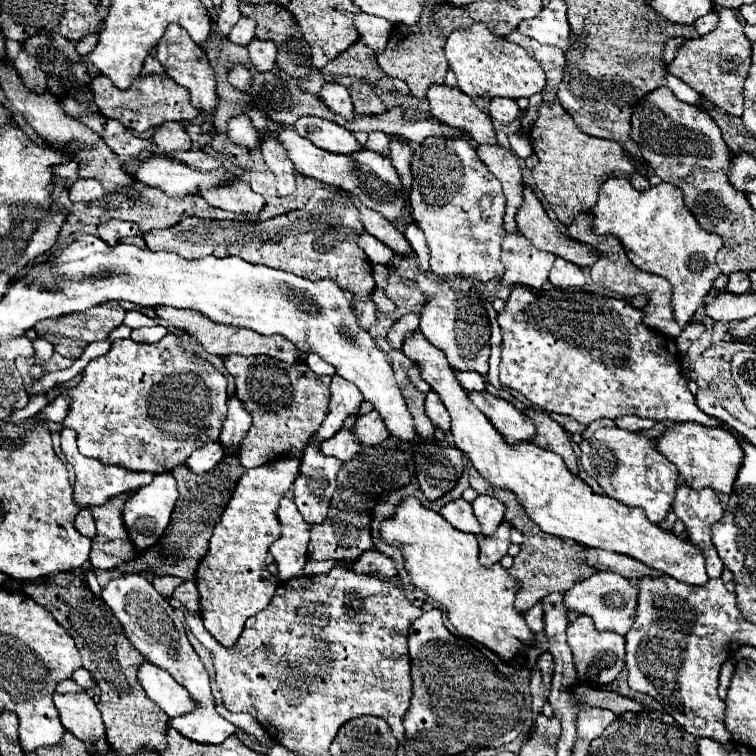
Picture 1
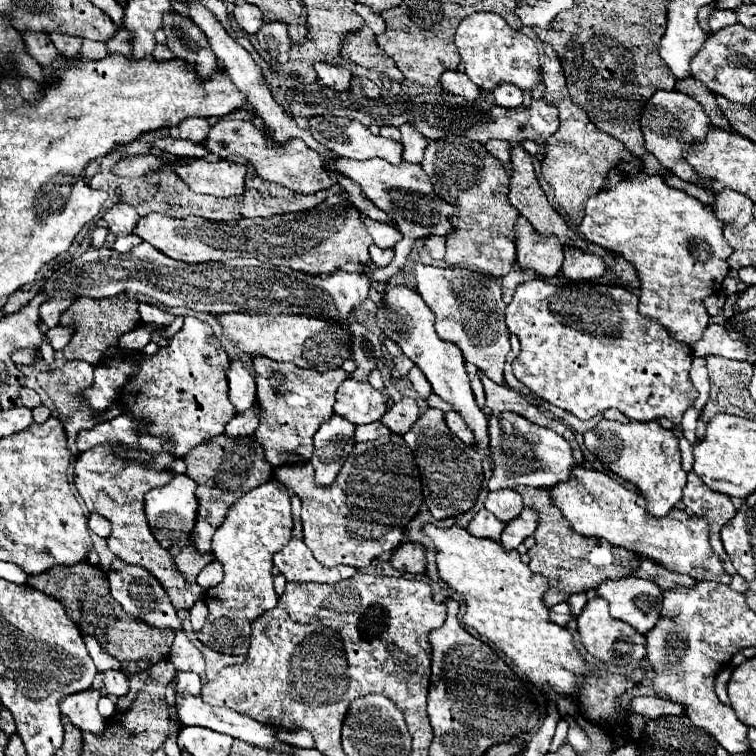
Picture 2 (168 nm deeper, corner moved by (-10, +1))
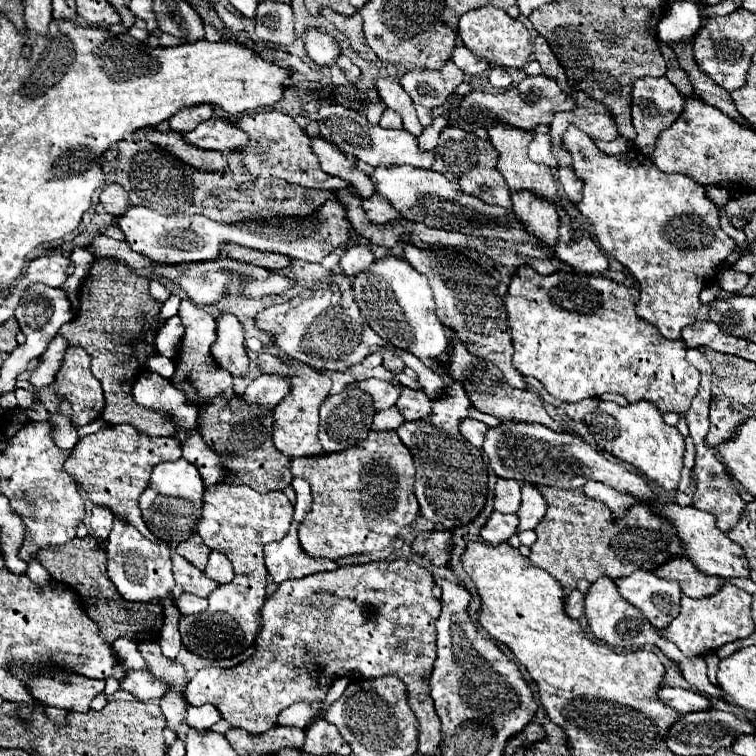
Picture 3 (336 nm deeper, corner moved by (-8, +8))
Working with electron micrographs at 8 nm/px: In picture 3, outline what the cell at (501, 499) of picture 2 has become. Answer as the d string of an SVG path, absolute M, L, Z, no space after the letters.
M499 478L495 484L493 508L501 514L513 514L519 510L521 504L521 486L517 480L503 480Z

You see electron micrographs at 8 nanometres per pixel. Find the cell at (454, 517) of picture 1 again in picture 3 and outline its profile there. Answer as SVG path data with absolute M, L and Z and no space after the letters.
M491 512L489 520L485 522L485 526L481 528L481 538L489 544L501 544L507 542L515 530L517 530L519 518L517 514L499 514L499 512Z

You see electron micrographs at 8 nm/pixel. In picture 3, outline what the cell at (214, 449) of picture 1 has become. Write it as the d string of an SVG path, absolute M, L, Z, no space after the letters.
M261 374L259 378L255 378L247 390L239 396L245 404L249 406L265 406L265 408L273 408L277 406L277 402L289 392L289 380L281 378L281 376L267 376Z

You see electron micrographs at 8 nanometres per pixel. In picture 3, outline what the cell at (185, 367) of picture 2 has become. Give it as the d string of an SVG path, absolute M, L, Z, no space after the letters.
M181 300L179 318L185 326L185 334L183 334L177 354L173 358L175 374L169 378L169 384L177 386L177 390L181 390L185 394L185 398L189 398L189 402L193 402L193 406L205 406L205 402L209 402L209 398L215 398L215 396L223 396L227 402L233 400L235 398L233 376L227 370L221 370L221 366L217 366L217 362L213 362L213 354L211 354L211 346L217 338L215 318L211 314L203 312L199 306L195 306L191 300Z

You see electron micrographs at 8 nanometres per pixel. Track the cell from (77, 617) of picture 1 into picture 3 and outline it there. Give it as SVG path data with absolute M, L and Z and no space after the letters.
M93 536L73 538L65 546L45 548L37 554L37 560L55 580L61 580L63 584L71 586L79 594L87 616L97 622L99 634L105 642L113 644L121 636L135 640L135 642L143 642L143 640L151 640L151 636L161 634L163 620L165 620L163 606L159 602L139 604L139 602L129 602L121 598L113 582L109 582L105 550L99 546L99 542Z

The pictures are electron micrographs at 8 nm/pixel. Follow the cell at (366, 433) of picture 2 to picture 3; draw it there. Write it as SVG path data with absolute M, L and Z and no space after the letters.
M397 406L377 412L373 416L373 430L397 430L403 424L403 416L399 414Z

